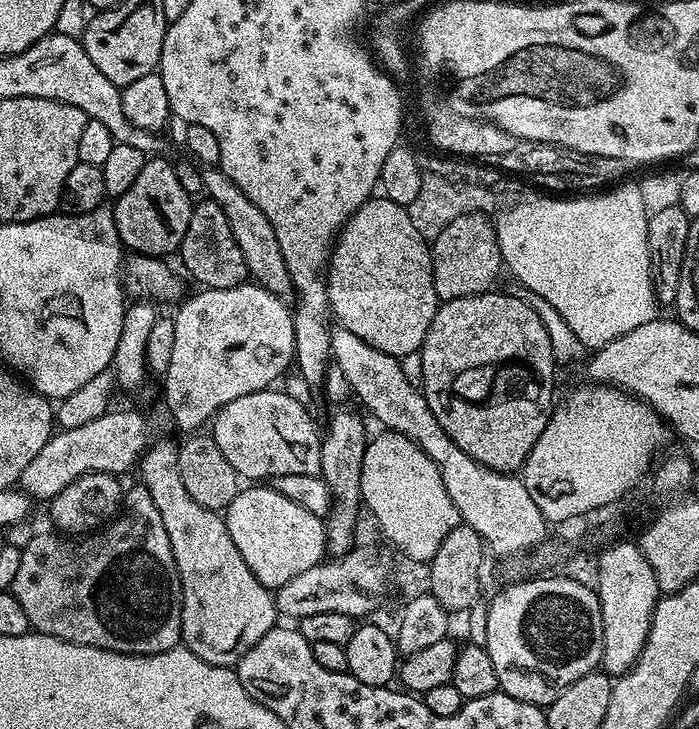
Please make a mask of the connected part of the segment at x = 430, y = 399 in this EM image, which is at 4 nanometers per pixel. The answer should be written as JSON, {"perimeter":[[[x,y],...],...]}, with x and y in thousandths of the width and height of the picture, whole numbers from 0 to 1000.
{"perimeter":[[[710,399],[685,401],[682,406],[672,409],[637,412],[625,421],[621,436],[615,442],[615,453],[599,480],[604,491],[604,536],[615,562],[621,562],[621,573],[627,573],[627,584],[632,584],[632,590],[638,590],[638,595],[644,595],[644,601],[649,601],[649,606],[655,606],[655,612],[661,612],[661,617],[667,617],[667,623],[672,623],[672,628],[678,628],[685,636],[708,647],[738,650],[748,643],[758,617],[764,617],[764,606],[770,606],[770,601],[775,601],[775,590],[781,590],[781,579],[790,571],[793,558],[790,536],[795,532],[798,501],[787,480],[787,458],[781,458],[781,447],[775,447],[770,431],[764,431],[764,425],[758,425],[758,420],[753,420],[753,414],[744,412],[738,405],[727,402],[725,406],[721,401]]]}

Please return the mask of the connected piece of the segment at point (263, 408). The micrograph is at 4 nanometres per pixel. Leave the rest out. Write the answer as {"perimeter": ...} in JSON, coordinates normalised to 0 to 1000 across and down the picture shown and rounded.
{"perimeter":[[[395,536],[346,540],[312,561],[300,578],[305,606],[323,623],[323,634],[335,639],[339,653],[355,661],[383,661],[403,650],[449,653],[458,646],[459,588],[452,588],[432,550]]]}

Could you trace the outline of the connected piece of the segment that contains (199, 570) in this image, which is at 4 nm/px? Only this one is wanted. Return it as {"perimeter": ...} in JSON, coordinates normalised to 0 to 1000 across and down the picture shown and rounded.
{"perimeter":[[[229,604],[216,610],[200,628],[197,638],[199,657],[209,672],[215,672],[215,683],[220,683],[220,694],[226,694],[226,705],[232,705],[232,722],[237,722],[237,734],[243,737],[243,754],[249,754],[249,771],[255,776],[255,793],[260,820],[258,841],[260,842],[262,888],[270,889],[289,908],[305,911],[313,916],[325,916],[342,911],[343,903],[386,866],[396,860],[398,841],[393,816],[352,776],[352,765],[340,760],[340,749],[335,749],[335,738],[329,738],[329,727],[323,722],[315,702],[302,702],[295,694],[283,694],[266,667],[260,663],[260,650],[255,645],[256,613],[240,604]]]}

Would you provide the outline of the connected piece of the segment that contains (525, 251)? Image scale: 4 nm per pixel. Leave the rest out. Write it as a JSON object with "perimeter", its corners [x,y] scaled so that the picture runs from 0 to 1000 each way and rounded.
{"perimeter":[[[888,251],[886,255],[888,258],[881,258],[877,263],[870,263],[866,269],[830,269],[825,274],[755,274],[751,280],[738,280],[734,285],[727,285],[715,298],[708,298],[707,306],[710,309],[710,325],[712,326],[712,337],[715,339],[715,355],[718,358],[720,366],[727,368],[730,372],[738,377],[738,390],[745,395],[755,395],[764,403],[770,403],[770,409],[781,409],[781,414],[787,414],[787,420],[793,420],[793,425],[798,425],[798,431],[804,431],[804,436],[810,436],[810,447],[815,447],[815,453],[821,453],[821,458],[827,458],[827,464],[833,464],[837,479],[851,480],[867,475],[873,469],[878,469],[878,464],[890,464],[890,458],[896,458],[901,453],[907,453],[907,447],[918,447],[924,442],[940,438],[941,428],[941,416],[938,413],[937,399],[933,396],[933,384],[931,384],[931,368],[930,368],[930,348],[926,343],[926,310],[927,310],[927,298],[928,294],[924,288],[924,283],[918,280],[918,270],[914,266],[914,261],[908,251],[893,252]]]}

